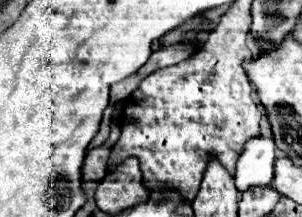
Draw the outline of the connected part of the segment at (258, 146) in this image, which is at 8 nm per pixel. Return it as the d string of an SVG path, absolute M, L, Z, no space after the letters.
M259 134L247 140L235 164L235 186L239 188L239 192L271 184L273 162L275 162L275 144L271 136Z

